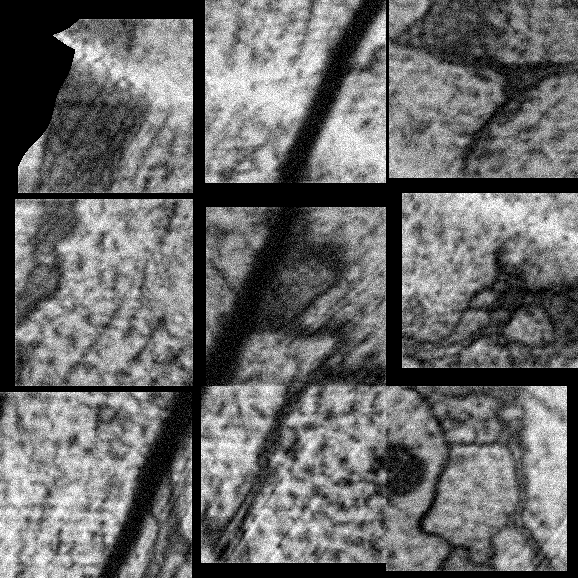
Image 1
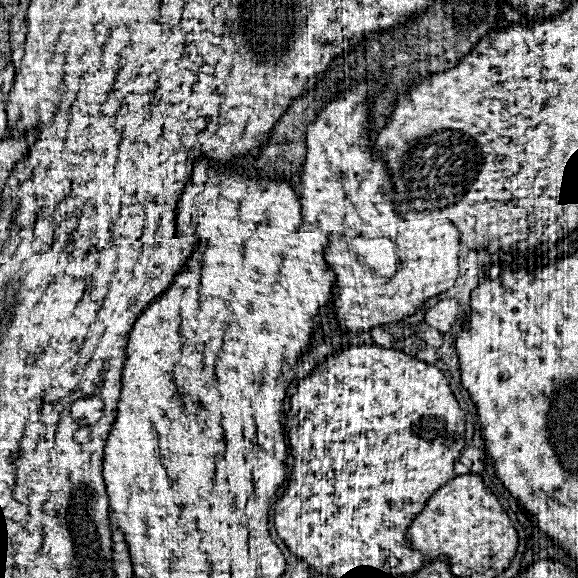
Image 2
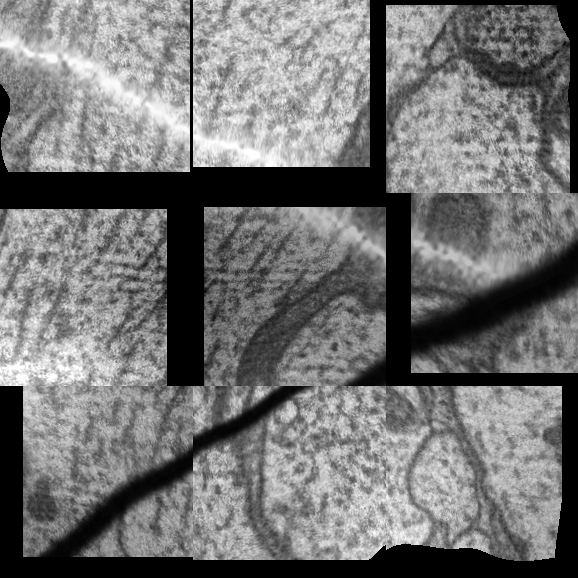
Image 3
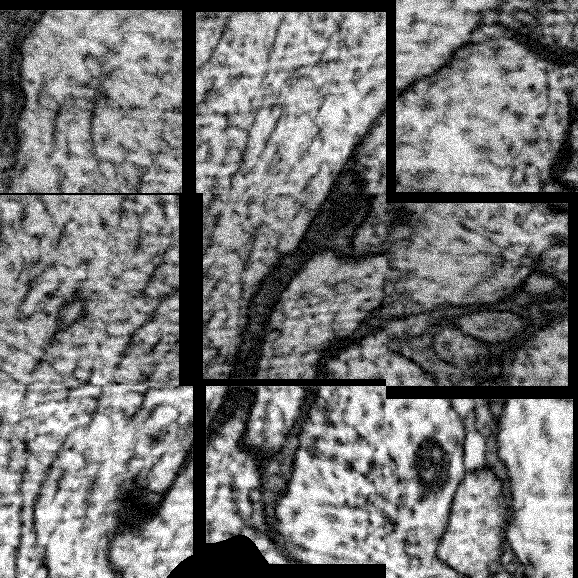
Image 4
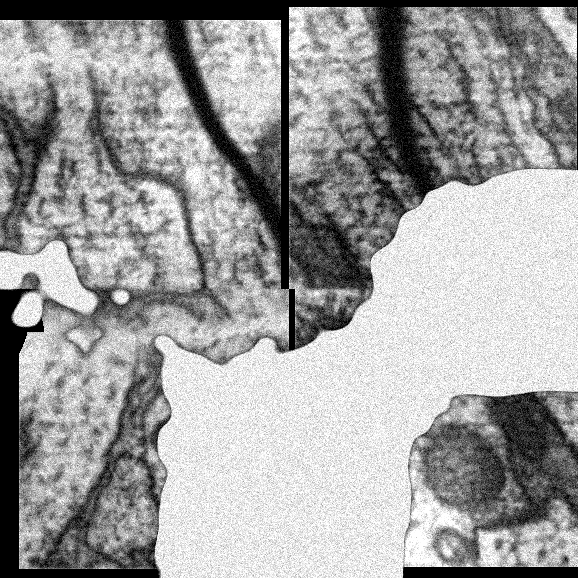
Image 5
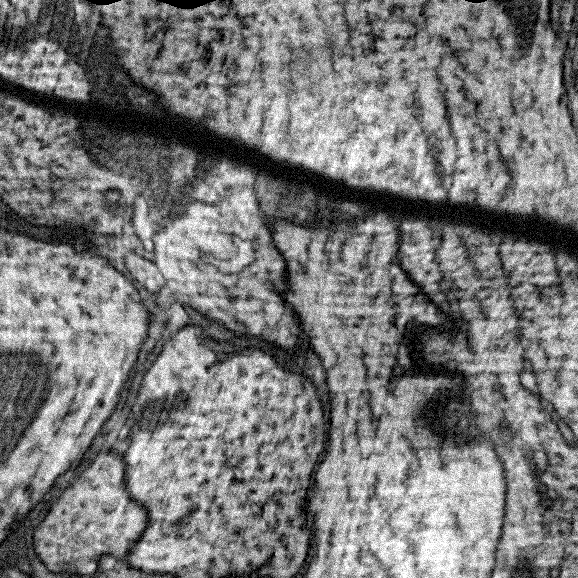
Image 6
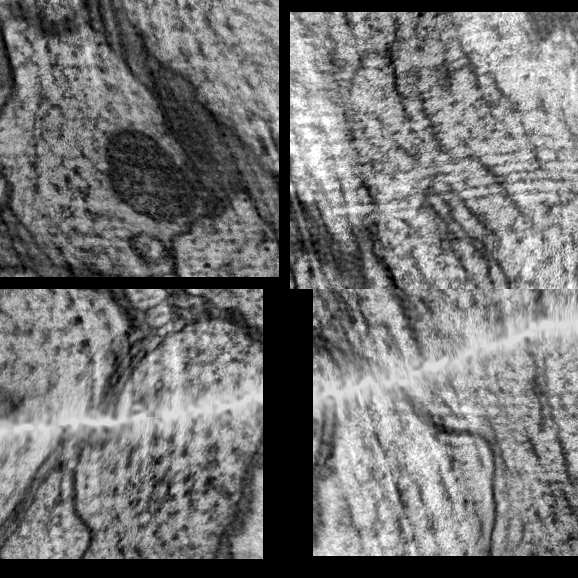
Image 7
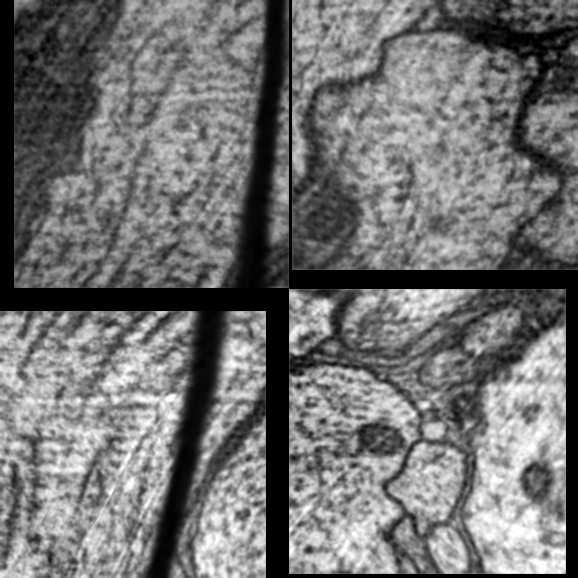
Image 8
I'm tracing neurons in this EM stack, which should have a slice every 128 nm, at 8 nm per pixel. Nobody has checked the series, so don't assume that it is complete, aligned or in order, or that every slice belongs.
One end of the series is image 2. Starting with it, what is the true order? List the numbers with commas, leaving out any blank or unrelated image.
2, 6, 7, 5, 3, 4, 8, 1

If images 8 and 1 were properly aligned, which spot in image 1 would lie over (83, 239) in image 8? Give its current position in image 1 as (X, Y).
(96, 253)

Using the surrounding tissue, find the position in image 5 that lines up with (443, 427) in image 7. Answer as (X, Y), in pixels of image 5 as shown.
(143, 164)

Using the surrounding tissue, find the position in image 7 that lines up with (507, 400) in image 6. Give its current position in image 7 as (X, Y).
(509, 393)

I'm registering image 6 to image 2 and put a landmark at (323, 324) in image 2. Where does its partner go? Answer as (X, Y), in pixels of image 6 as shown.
(295, 326)

